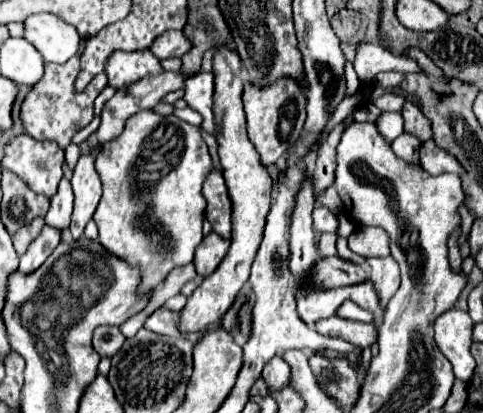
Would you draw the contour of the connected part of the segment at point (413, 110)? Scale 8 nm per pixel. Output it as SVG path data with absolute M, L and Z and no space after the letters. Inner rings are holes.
M406 103L402 109L402 117L404 117L404 133L420 139L422 143L432 137L430 121L422 115L422 111L416 105Z

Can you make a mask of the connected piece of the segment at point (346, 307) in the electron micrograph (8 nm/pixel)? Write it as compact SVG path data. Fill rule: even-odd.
M342 303L338 307L338 317L342 319L352 319L352 321L362 321L362 323L370 323L372 321L372 313L370 311L364 311L360 307L356 307L356 303Z

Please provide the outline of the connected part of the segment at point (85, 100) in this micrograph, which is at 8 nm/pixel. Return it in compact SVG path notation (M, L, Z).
M74 55L68 63L62 65L52 65L52 63L44 65L44 75L28 91L26 99L20 105L20 119L30 137L40 141L54 139L62 149L66 149L66 145L72 141L72 135L94 119L92 105L98 93L106 87L106 75L104 73L96 75L82 93L74 93L74 79L78 75L78 69L80 69L78 55Z

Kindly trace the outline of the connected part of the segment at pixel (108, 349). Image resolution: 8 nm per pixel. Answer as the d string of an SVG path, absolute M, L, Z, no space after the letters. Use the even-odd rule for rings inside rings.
M98 327L94 331L94 349L102 357L112 357L124 345L126 337L120 333L118 327Z

